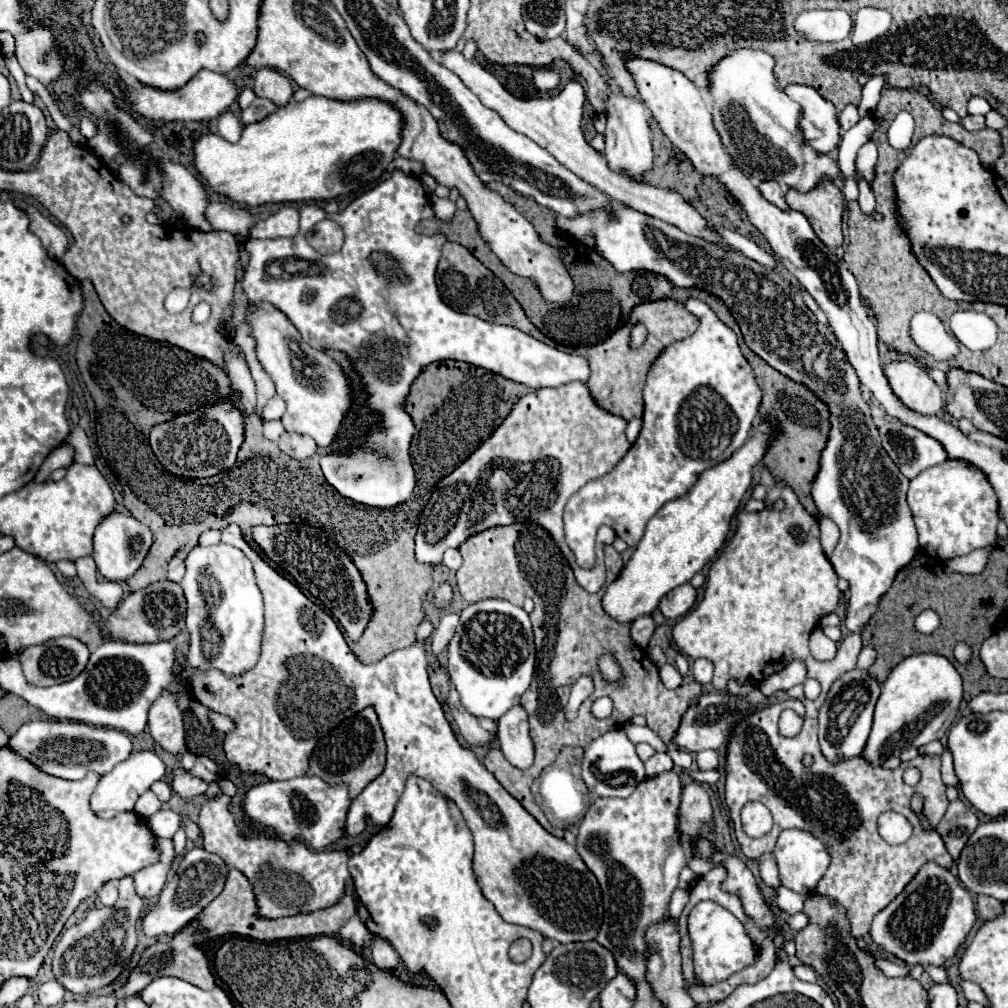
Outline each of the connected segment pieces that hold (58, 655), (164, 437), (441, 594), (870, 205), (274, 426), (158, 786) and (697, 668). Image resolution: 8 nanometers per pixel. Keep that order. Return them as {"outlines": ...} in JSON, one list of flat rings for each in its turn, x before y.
{"outlines":[[[73,636,29,646,19,656,27,682,35,686,53,686,77,678,85,670,87,660,87,646]],[[221,400,215,406,199,408,197,412,177,416,171,422,157,424,151,430,149,444,165,470,183,478,207,478,233,468,239,446,243,444,243,416,233,408,231,400]],[[441,584,435,594,433,594,433,602,437,608,447,608,447,604,451,602,453,598,453,588,449,584]],[[861,182,859,186,861,186,859,188,859,206,861,206,861,212,865,212,867,216,877,216,877,212,875,212,875,196,873,196,869,184]],[[271,420,271,422,263,422,263,436,269,440,279,440,279,436,283,434,283,424,279,420]],[[163,780,155,782,155,784,151,786,151,790,157,794,157,798,159,798,161,802,167,802,167,800,171,798,171,794,173,794,173,788,171,788,167,782,163,782]],[[699,658,695,660,695,664,692,664,691,671,695,680,701,682,701,684,709,684,711,678,713,678,713,664,705,658]]]}

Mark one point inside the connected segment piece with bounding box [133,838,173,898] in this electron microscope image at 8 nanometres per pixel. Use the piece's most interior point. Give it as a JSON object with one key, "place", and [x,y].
{"place":[148,882]}

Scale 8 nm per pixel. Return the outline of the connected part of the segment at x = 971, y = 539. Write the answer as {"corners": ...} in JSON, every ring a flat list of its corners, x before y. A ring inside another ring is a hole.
{"corners":[[945,460,915,476,907,492,919,546,933,558,949,560,997,542,997,496,979,468,965,460]]}

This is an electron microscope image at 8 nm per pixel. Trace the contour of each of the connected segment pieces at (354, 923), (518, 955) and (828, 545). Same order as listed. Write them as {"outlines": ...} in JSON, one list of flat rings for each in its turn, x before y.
{"outlines":[[[357,914,339,930,339,936,343,940,349,940,349,942,357,944,357,946,371,944,371,934,369,934,369,930,365,928,365,924,361,922,361,918]],[[525,938,517,940,517,942,511,946,511,950,509,950,509,958,511,958,513,962,525,962,529,956,531,956,531,942,525,940]],[[820,518,819,529,821,544,825,548,825,554,829,556,831,550,837,546,837,540,840,538,839,528,830,518]]]}

